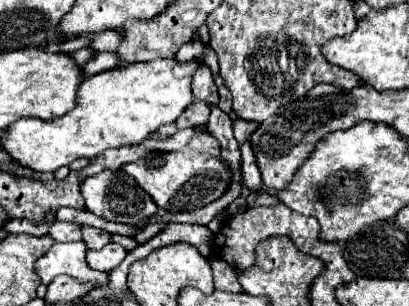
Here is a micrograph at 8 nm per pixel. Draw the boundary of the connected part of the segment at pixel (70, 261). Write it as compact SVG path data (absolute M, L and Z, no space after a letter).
M61 243L53 245L43 257L35 261L35 271L45 285L49 285L57 275L69 275L79 281L93 281L97 287L107 283L107 273L97 273L85 265L85 243Z

